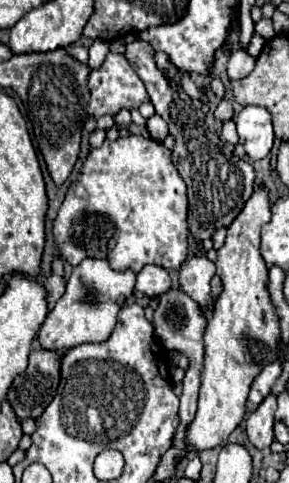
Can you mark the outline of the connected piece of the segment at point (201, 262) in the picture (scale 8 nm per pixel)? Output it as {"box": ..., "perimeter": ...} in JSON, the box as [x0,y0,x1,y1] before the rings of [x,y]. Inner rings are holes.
{"box":[178,255,216,305],"perimeter":[[[190,255],[180,267],[180,277],[178,277],[180,291],[188,293],[196,303],[208,305],[208,303],[212,303],[210,279],[214,275],[216,275],[216,265],[212,261],[208,261],[206,255],[202,255],[202,257]]]}

